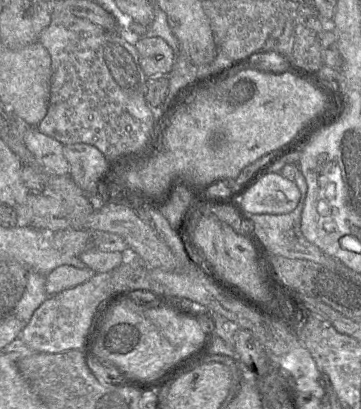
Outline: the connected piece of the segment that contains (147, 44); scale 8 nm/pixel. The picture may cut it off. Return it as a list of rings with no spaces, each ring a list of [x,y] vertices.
[[[144,36],[133,42],[144,75],[149,77],[167,76],[174,64],[174,52],[160,37]]]

